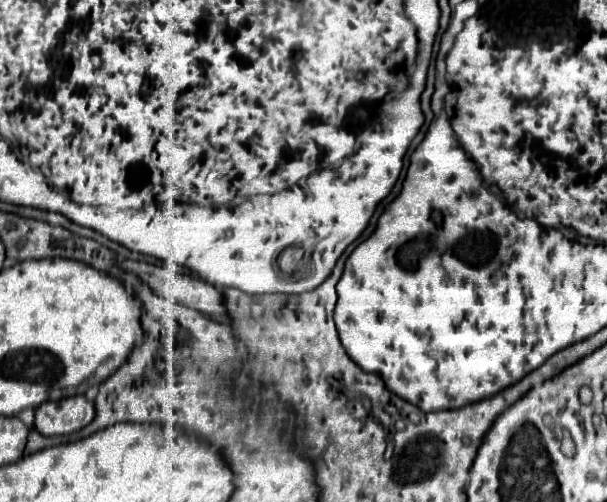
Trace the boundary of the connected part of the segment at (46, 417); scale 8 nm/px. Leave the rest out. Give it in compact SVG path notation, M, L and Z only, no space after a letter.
M72 396L60 402L44 402L36 408L34 428L44 436L60 436L82 430L96 414L94 402L86 396Z

